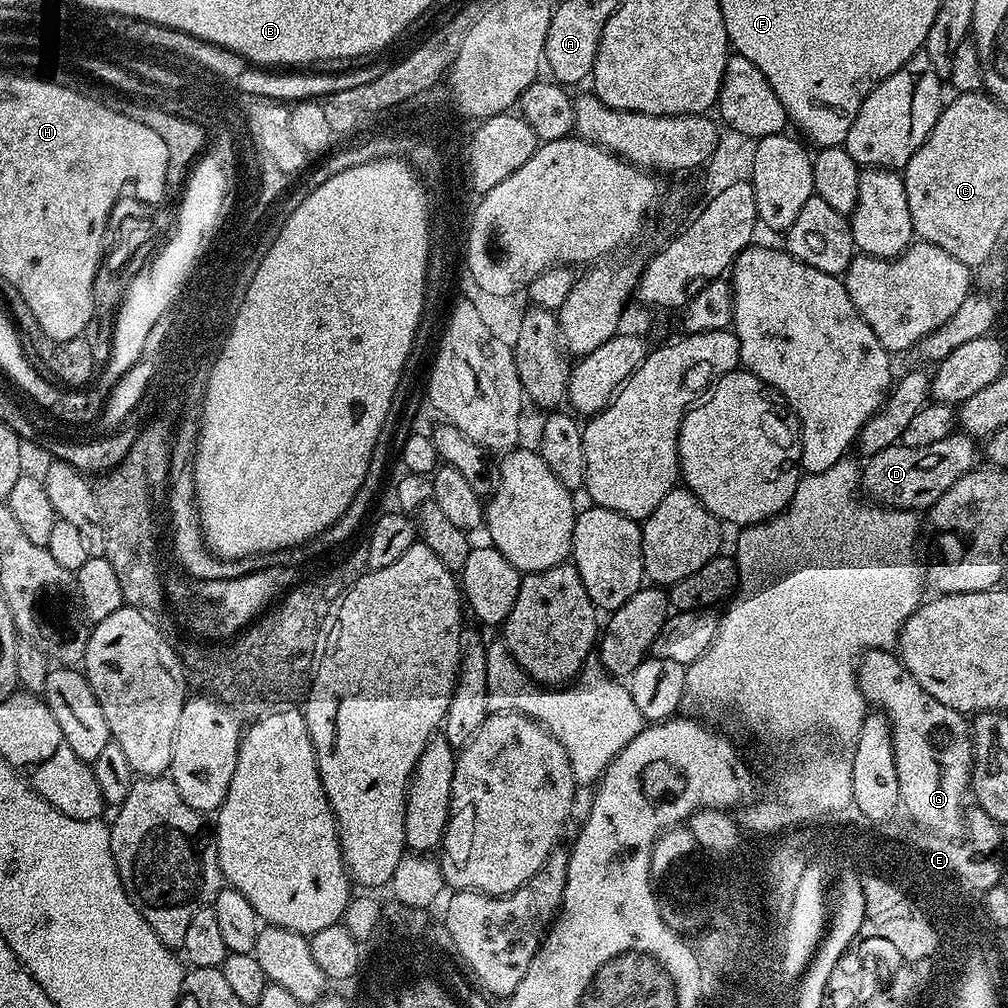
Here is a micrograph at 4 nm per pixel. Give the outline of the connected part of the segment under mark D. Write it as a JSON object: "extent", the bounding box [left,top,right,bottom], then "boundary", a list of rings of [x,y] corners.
{"extent":[860,434,977,508],"boundary":[[[951,434],[928,446],[906,446],[897,442],[886,446],[886,450],[878,450],[878,454],[867,461],[868,465],[863,465],[860,477],[863,495],[885,508],[931,508],[938,498],[942,498],[942,494],[946,494],[946,490],[950,490],[950,486],[954,486],[954,482],[958,482],[958,478],[977,467],[977,441],[967,434],[959,435]]]}

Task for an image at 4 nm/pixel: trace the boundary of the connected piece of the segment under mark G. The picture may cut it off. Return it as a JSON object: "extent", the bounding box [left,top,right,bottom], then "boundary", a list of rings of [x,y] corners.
{"extent":[856,648,972,833],"boundary":[[[870,648],[863,656],[859,657],[858,667],[856,669],[856,681],[858,686],[862,690],[864,697],[868,699],[869,705],[875,706],[879,711],[884,713],[886,719],[888,719],[888,725],[892,727],[892,741],[894,742],[894,766],[898,770],[898,790],[900,791],[900,802],[903,808],[903,811],[908,811],[906,814],[908,820],[915,820],[917,822],[924,821],[924,824],[928,824],[928,827],[940,829],[940,832],[954,833],[957,832],[957,824],[959,824],[959,811],[960,811],[960,795],[965,794],[969,791],[971,782],[972,782],[972,729],[970,727],[969,721],[966,719],[965,713],[954,710],[953,708],[947,708],[942,706],[942,702],[938,702],[938,698],[930,698],[930,694],[926,694],[926,690],[922,690],[922,686],[918,686],[918,682],[914,682],[914,678],[910,674],[910,670],[906,670],[906,666],[901,662],[899,655],[895,651],[885,650],[883,648]]]}

